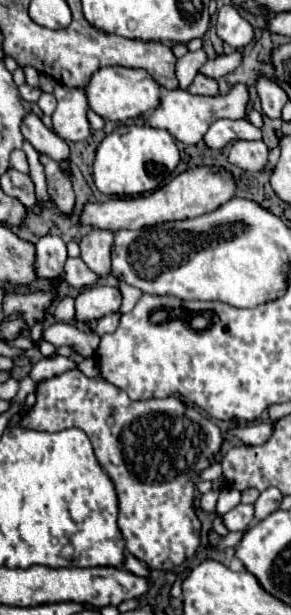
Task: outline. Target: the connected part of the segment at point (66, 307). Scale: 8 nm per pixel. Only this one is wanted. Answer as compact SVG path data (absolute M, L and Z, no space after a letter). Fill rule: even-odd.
M67 296L61 298L56 306L53 316L59 321L67 323L72 322L75 316L74 299ZM60 316L68 316L68 318L60 318Z

